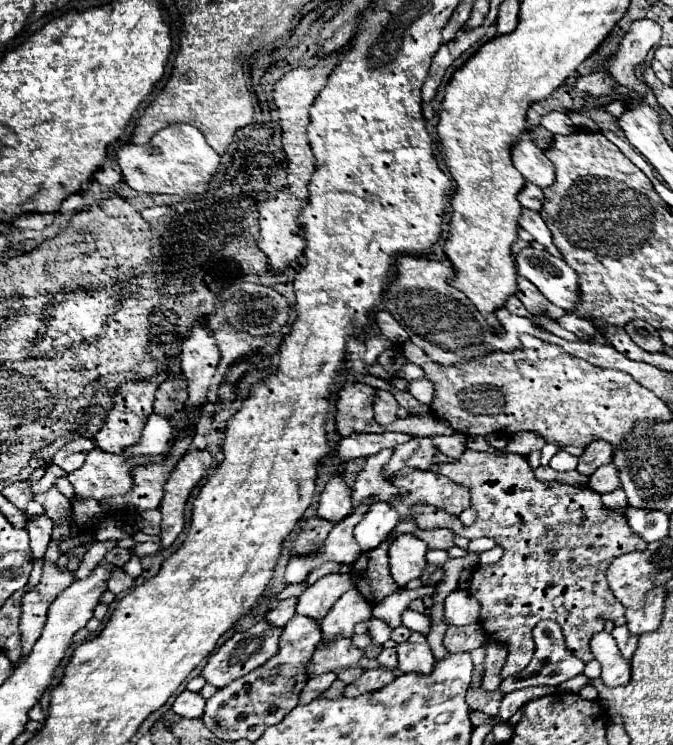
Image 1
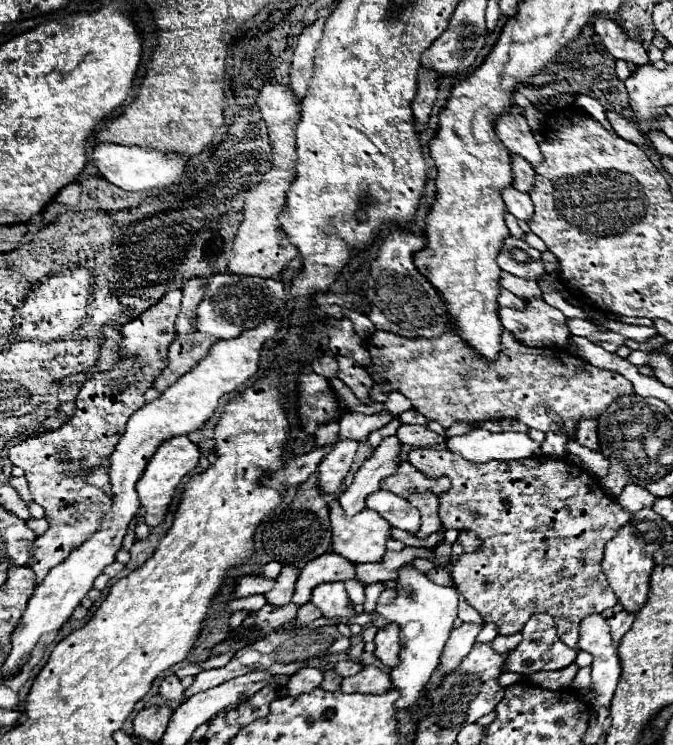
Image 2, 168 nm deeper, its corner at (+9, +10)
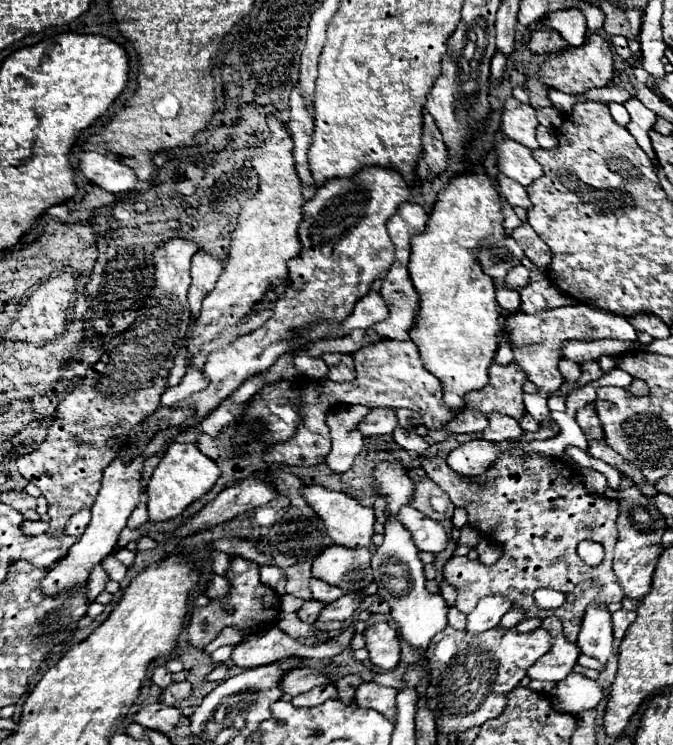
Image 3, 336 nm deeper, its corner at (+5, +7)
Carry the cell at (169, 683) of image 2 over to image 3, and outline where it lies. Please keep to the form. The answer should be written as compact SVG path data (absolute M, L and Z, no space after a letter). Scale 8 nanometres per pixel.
M156 667L152 671L152 681L158 685L158 687L168 687L172 683L172 677L170 677L170 671L166 667Z

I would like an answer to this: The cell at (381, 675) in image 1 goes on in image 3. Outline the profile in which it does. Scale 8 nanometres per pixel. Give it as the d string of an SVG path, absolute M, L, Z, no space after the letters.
M362 683L356 689L356 705L376 709L396 725L396 689L380 687L378 683Z

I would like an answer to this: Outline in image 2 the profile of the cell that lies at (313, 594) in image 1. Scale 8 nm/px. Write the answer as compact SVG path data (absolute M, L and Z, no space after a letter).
M336 552L322 554L320 558L314 558L308 562L298 578L296 592L292 596L292 602L302 606L310 602L312 590L324 582L336 582L336 580L348 580L356 574L356 566L348 562L346 558L340 558Z

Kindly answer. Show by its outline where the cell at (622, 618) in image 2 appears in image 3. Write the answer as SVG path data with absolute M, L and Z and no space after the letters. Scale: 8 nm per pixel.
M618 609L616 613L612 613L612 623L614 623L614 649L618 649L626 629L632 625L636 613L634 611L626 611L626 609Z

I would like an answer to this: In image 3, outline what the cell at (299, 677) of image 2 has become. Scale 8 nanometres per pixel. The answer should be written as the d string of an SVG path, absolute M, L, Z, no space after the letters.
M326 685L326 687L316 687L308 693L302 693L302 695L296 695L292 699L292 705L294 707L316 707L316 705L322 705L324 701L328 699L336 699L338 697L338 691L334 685Z

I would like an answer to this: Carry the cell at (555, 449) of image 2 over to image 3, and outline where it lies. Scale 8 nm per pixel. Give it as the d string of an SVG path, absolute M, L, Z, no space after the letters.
M572 305L572 307L558 307L558 309L550 309L548 313L540 313L540 317L536 315L528 315L528 313L510 313L504 317L504 323L502 323L502 333L500 337L504 341L508 341L514 349L514 363L518 363L520 367L524 367L524 373L528 373L528 381L532 381L538 389L540 389L540 397L538 395L526 395L524 397L524 407L526 411L536 419L540 421L542 417L550 415L550 409L546 405L549 395L554 393L560 388L560 385L564 383L564 377L562 373L558 371L558 359L562 357L560 349L562 349L562 343L564 341L598 341L598 339L620 339L620 341L636 341L636 329L620 315L614 315L614 313L608 313L608 311L602 311L602 309L596 309L596 307L590 307L590 305Z

